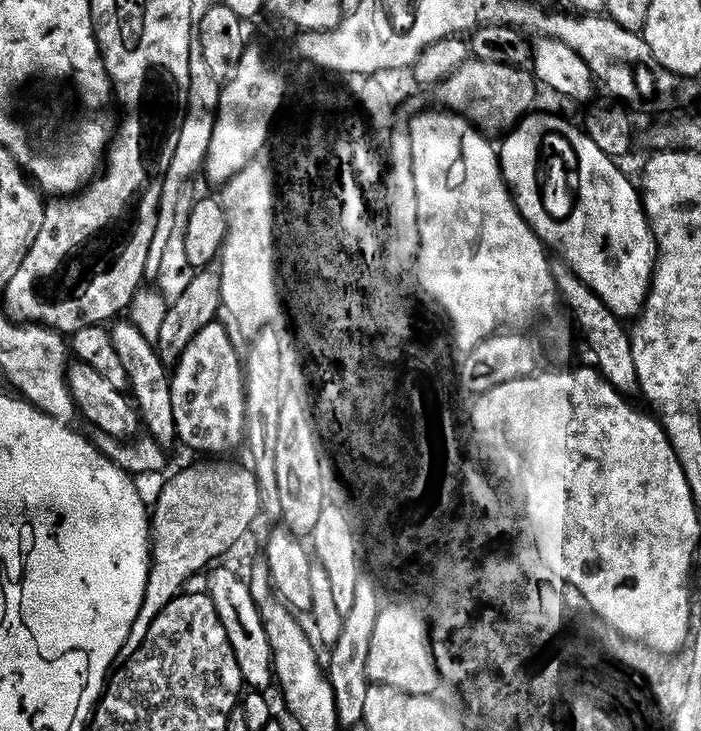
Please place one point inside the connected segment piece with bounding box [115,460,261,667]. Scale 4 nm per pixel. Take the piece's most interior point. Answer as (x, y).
(205, 510)

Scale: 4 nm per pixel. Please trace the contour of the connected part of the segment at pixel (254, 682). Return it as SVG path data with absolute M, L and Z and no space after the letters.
M220 568L216 577L207 581L206 592L218 610L218 618L222 618L222 626L226 626L226 634L230 638L230 646L234 646L234 658L238 658L245 685L249 689L267 693L267 688L274 684L272 647L270 638L266 638L266 626L260 617L260 607L252 597L251 587L245 581L243 584L230 569Z

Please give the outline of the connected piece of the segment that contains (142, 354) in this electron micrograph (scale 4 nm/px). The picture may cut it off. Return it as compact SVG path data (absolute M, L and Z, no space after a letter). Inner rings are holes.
M117 321L110 330L112 345L123 369L128 376L129 389L142 417L143 427L161 448L168 450L173 443L177 443L176 423L174 422L174 406L171 377L168 369L160 363L160 358L154 350L155 345L142 334L131 321ZM149 430L149 432L148 432Z

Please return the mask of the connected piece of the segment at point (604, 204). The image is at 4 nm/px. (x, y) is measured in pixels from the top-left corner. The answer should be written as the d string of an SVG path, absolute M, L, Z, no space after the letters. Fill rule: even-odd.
M536 115L525 116L515 128L503 137L504 145L499 145L498 148L500 168L504 171L504 180L508 184L508 191L511 192L512 198L516 202L516 209L522 214L526 223L535 230L536 237L544 241L545 248L555 253L559 259L565 260L570 266L570 270L574 270L574 274L578 274L580 281L586 286L590 286L590 290L594 290L594 294L598 294L598 298L602 298L602 302L606 302L606 306L610 306L610 310L614 310L616 316L625 322L631 321L639 316L640 311L644 309L644 303L648 300L648 292L652 289L652 276L656 273L656 257L658 255L656 239L652 233L648 215L644 213L641 189L637 185L636 188L632 185L631 178L619 168L621 165L603 153L583 127L575 128L570 121L559 120L556 116Z

